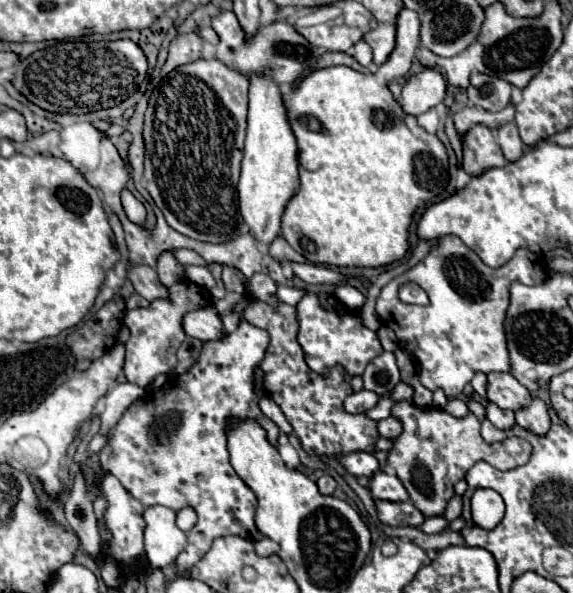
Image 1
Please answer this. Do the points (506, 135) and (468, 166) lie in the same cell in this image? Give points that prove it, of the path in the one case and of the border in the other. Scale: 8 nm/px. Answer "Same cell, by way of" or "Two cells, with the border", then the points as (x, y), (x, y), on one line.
Two cells, with the border (495, 131), (496, 141), (499, 143), (499, 146), (503, 151), (503, 156), (505, 157), (505, 160), (508, 163)

